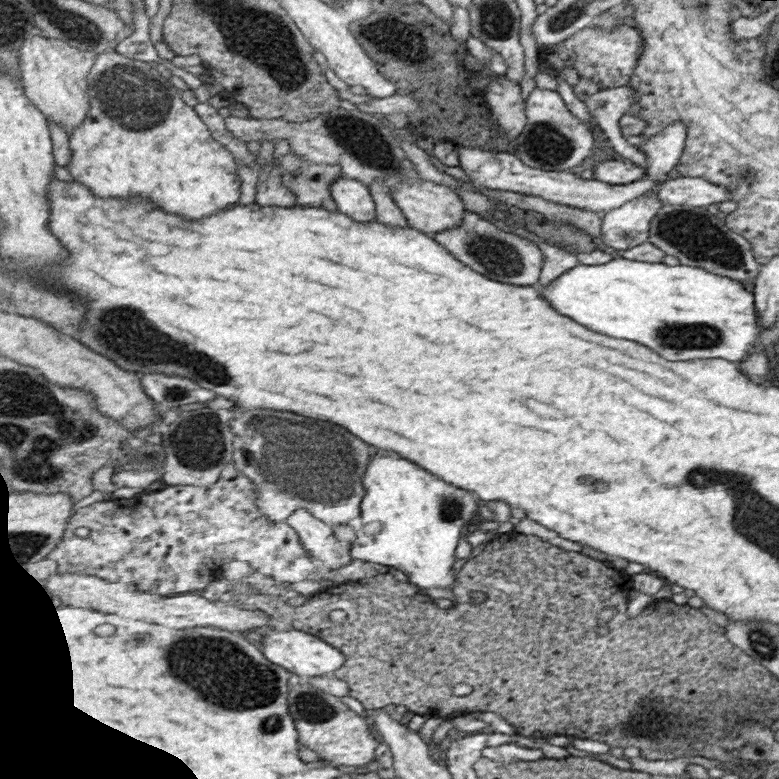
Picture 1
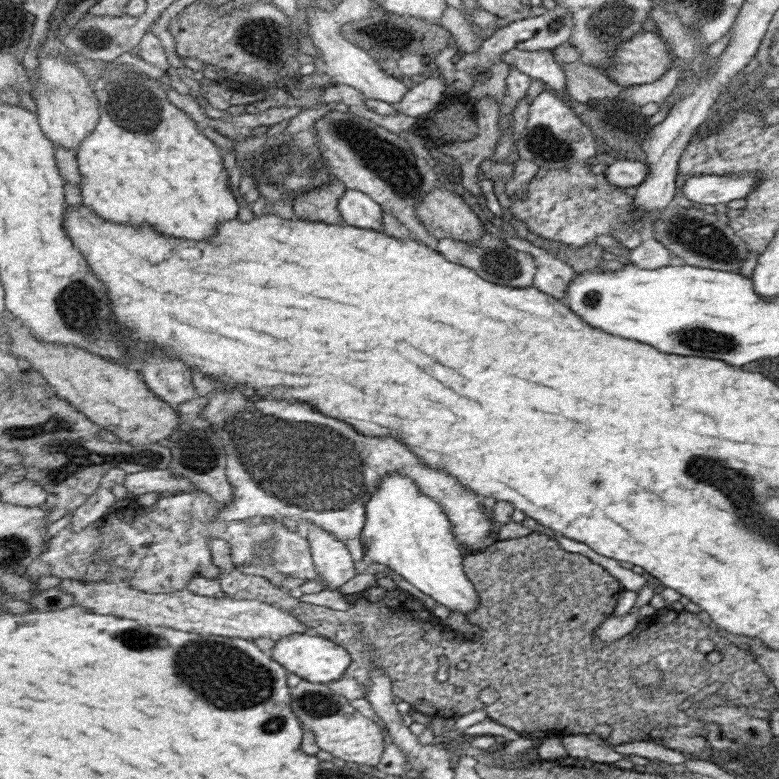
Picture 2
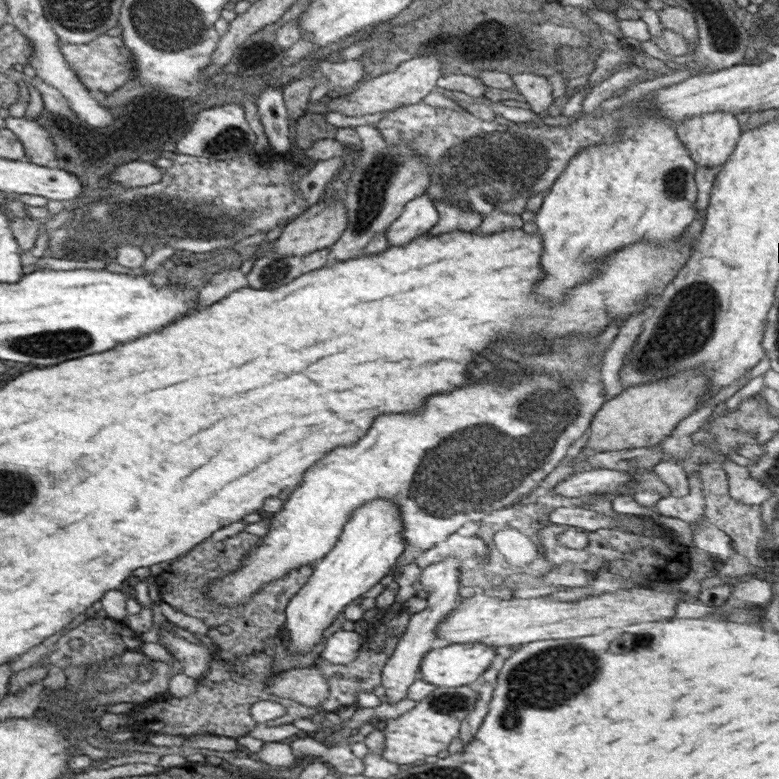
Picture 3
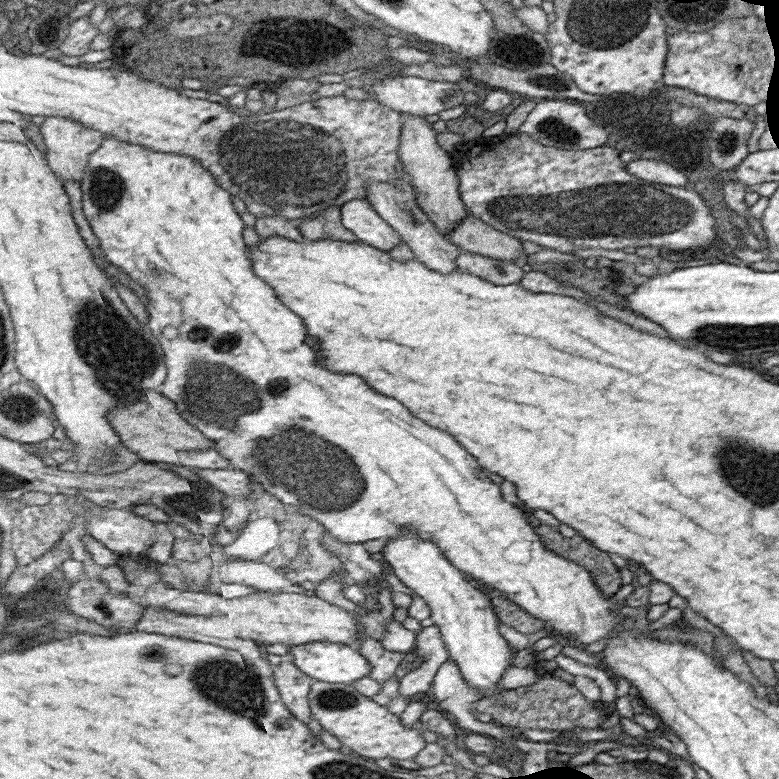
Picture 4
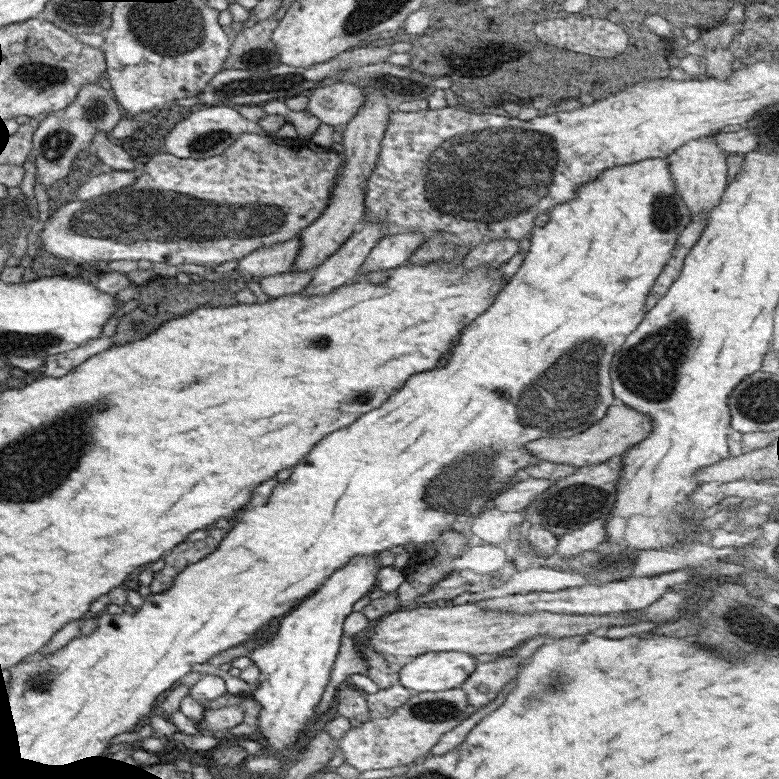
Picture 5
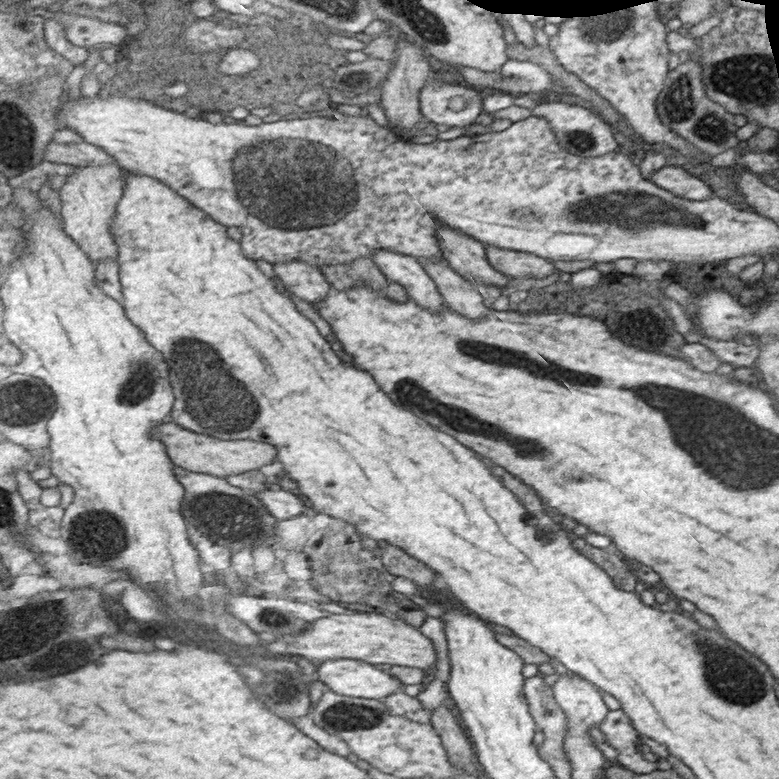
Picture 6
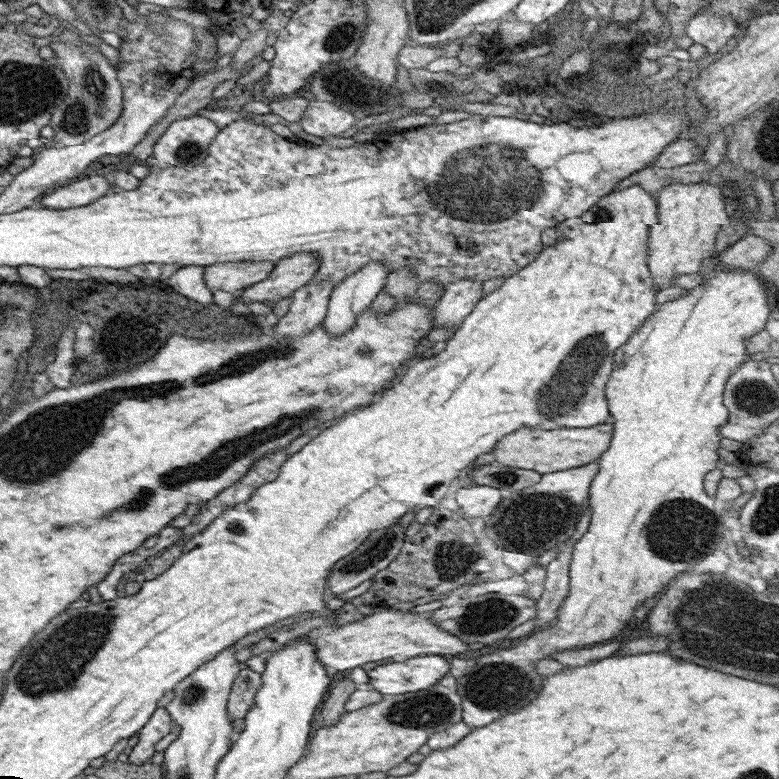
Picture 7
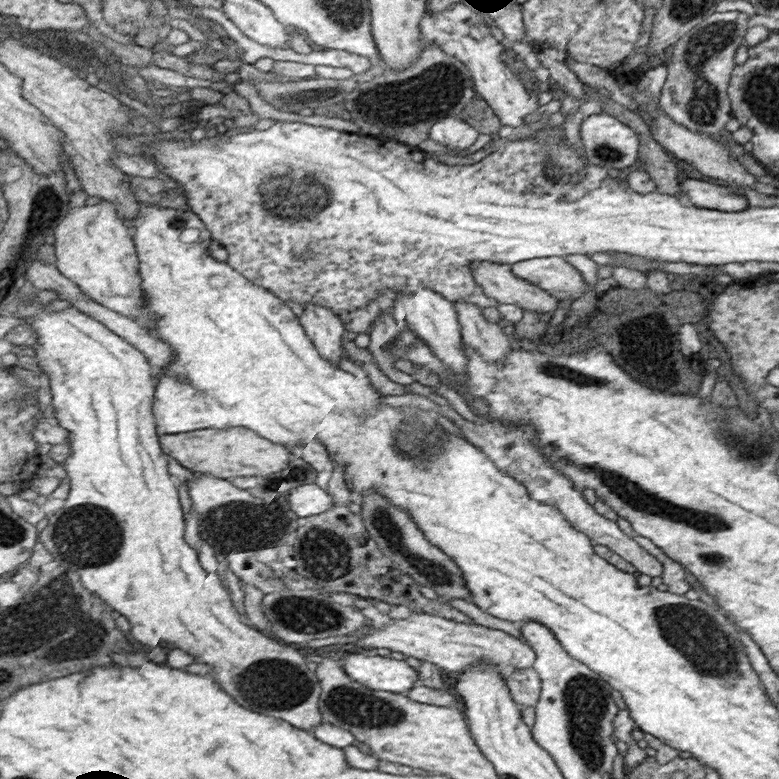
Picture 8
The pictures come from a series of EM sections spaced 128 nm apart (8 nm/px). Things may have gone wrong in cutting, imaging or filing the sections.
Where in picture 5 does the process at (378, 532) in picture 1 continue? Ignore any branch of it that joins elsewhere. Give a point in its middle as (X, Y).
(294, 668)

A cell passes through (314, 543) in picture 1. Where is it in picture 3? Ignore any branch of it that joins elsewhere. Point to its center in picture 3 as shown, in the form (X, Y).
(441, 580)

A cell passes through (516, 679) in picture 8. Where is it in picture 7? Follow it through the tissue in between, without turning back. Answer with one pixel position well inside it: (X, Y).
(239, 701)

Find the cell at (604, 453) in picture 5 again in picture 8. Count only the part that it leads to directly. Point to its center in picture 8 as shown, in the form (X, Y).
(227, 454)

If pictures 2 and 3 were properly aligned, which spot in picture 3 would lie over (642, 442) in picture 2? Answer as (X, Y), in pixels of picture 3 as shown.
(136, 442)

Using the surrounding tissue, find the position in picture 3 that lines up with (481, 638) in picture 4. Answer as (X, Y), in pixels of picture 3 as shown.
(294, 645)

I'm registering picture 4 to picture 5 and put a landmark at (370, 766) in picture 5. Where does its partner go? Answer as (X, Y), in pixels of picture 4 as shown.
(405, 759)

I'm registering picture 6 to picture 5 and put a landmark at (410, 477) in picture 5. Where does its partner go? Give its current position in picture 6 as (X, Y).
(372, 482)

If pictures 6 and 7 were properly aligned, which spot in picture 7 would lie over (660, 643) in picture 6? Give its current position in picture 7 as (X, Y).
(117, 638)

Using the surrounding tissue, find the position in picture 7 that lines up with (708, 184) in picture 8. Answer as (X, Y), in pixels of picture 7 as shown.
(68, 189)

